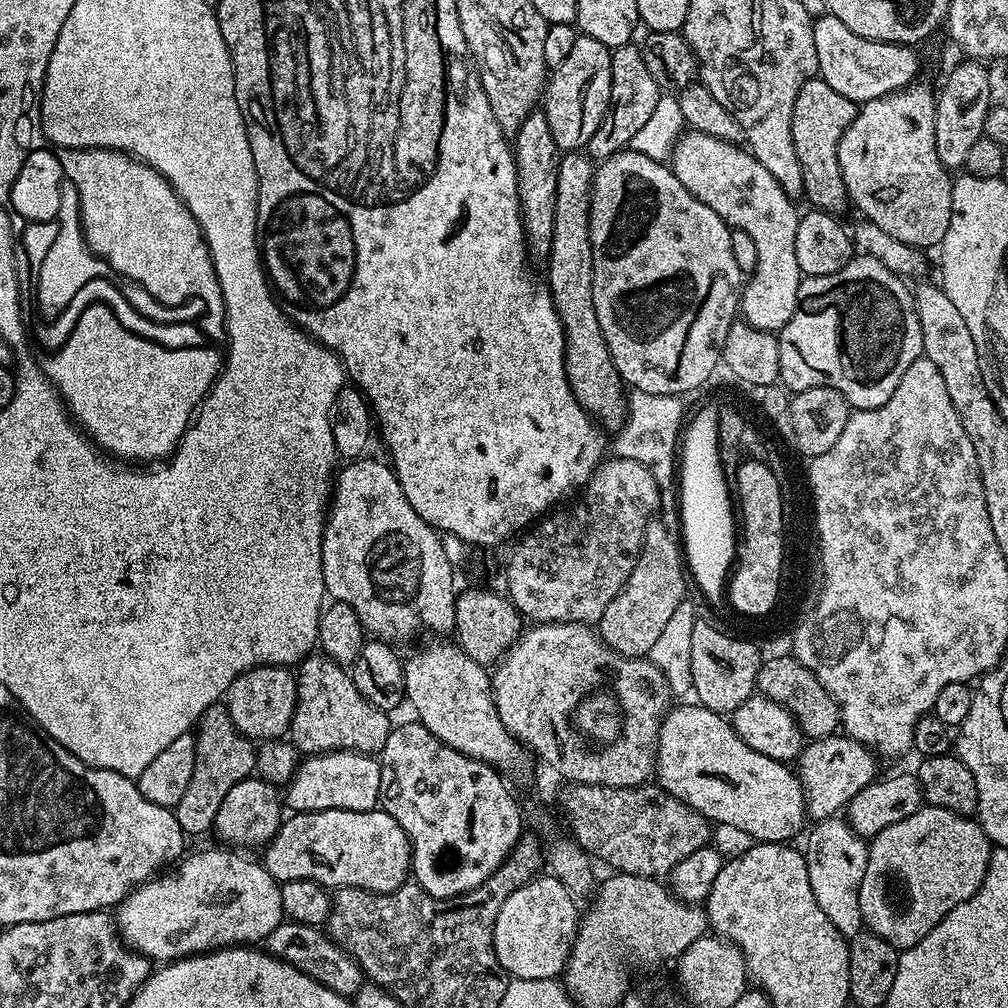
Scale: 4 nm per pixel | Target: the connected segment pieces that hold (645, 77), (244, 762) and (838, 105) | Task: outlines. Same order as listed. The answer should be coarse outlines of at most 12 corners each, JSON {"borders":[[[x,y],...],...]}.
{"borders":[[[639,43],[613,48],[610,102],[586,145],[625,151],[661,95]],[[223,703],[195,725],[194,778],[174,809],[211,833],[230,786],[256,772],[257,745]],[[819,78],[794,102],[794,150],[813,209],[849,207],[838,142],[857,101]]]}

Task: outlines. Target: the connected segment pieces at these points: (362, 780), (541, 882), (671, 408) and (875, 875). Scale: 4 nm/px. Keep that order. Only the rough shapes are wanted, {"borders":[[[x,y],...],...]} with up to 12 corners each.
{"borders":[[[355,750],[301,759],[286,785],[293,813],[371,812],[380,762]],[[558,877],[526,882],[498,910],[509,977],[555,980],[581,913]],[[633,389],[610,444],[646,466],[657,487],[676,480],[684,426],[679,397]],[[925,806],[868,845],[865,929],[901,950],[980,889],[979,819]]]}

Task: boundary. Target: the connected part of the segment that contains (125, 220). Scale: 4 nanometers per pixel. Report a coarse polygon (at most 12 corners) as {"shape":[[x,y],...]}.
{"shape":[[60,148],[84,236],[42,262],[52,328],[80,272],[120,272],[156,328],[223,329],[224,295],[172,183],[113,148]]}

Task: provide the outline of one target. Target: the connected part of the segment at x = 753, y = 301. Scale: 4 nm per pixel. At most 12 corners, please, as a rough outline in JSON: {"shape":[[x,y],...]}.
{"shape":[[685,131],[670,167],[758,246],[738,312],[779,333],[800,305],[801,213],[747,147]]}

